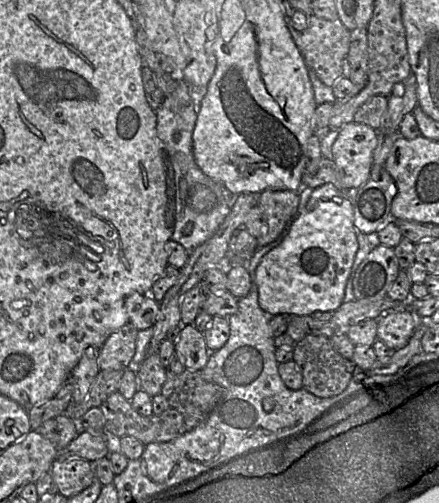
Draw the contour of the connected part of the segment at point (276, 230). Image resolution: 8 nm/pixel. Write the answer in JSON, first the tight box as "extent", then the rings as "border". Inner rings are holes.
{"extent":[257,190,299,248],"border":[[[266,190],[259,193],[258,204],[263,207],[267,218],[267,232],[257,238],[260,248],[269,245],[281,235],[297,211],[299,194],[291,190]]]}

